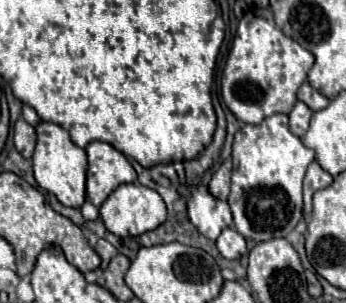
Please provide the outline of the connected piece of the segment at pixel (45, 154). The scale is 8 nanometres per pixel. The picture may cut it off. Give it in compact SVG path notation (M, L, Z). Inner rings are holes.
M40 122L36 126L36 150L32 156L34 164L34 178L40 188L52 192L64 206L80 208L80 204L86 200L84 196L84 182L86 182L86 152L84 148L78 148L68 132L54 122Z

